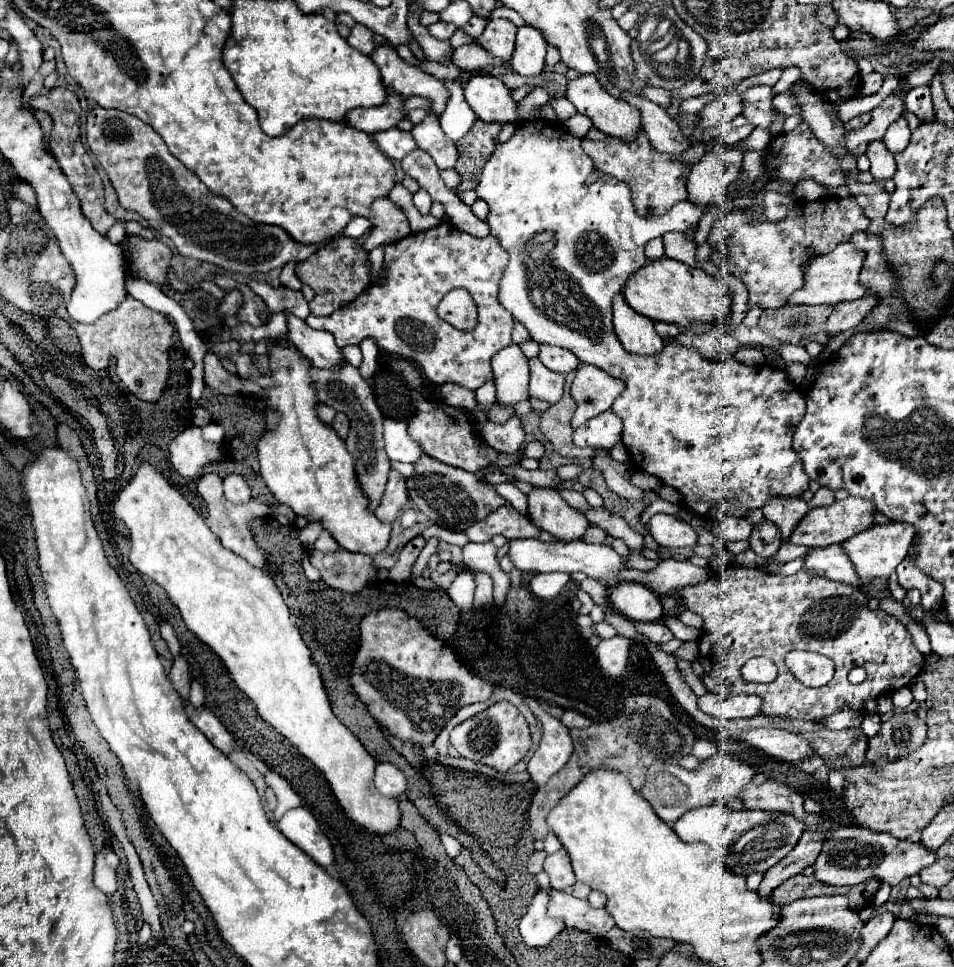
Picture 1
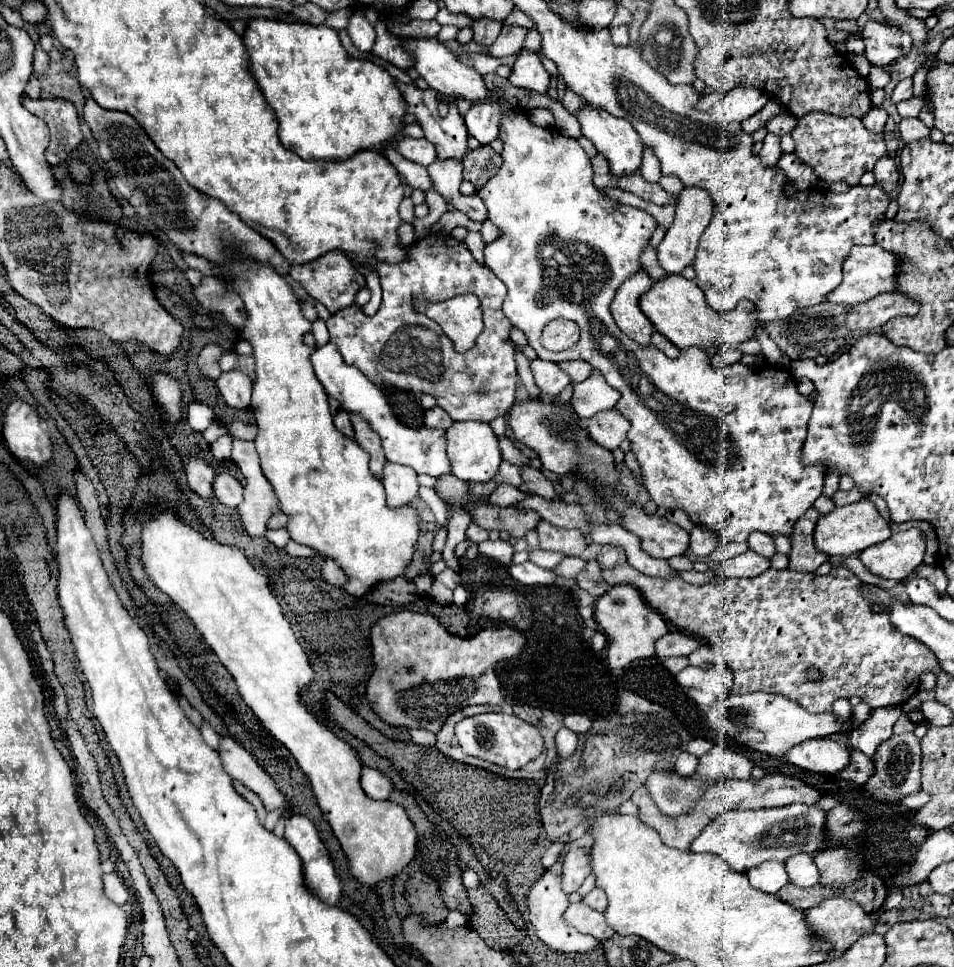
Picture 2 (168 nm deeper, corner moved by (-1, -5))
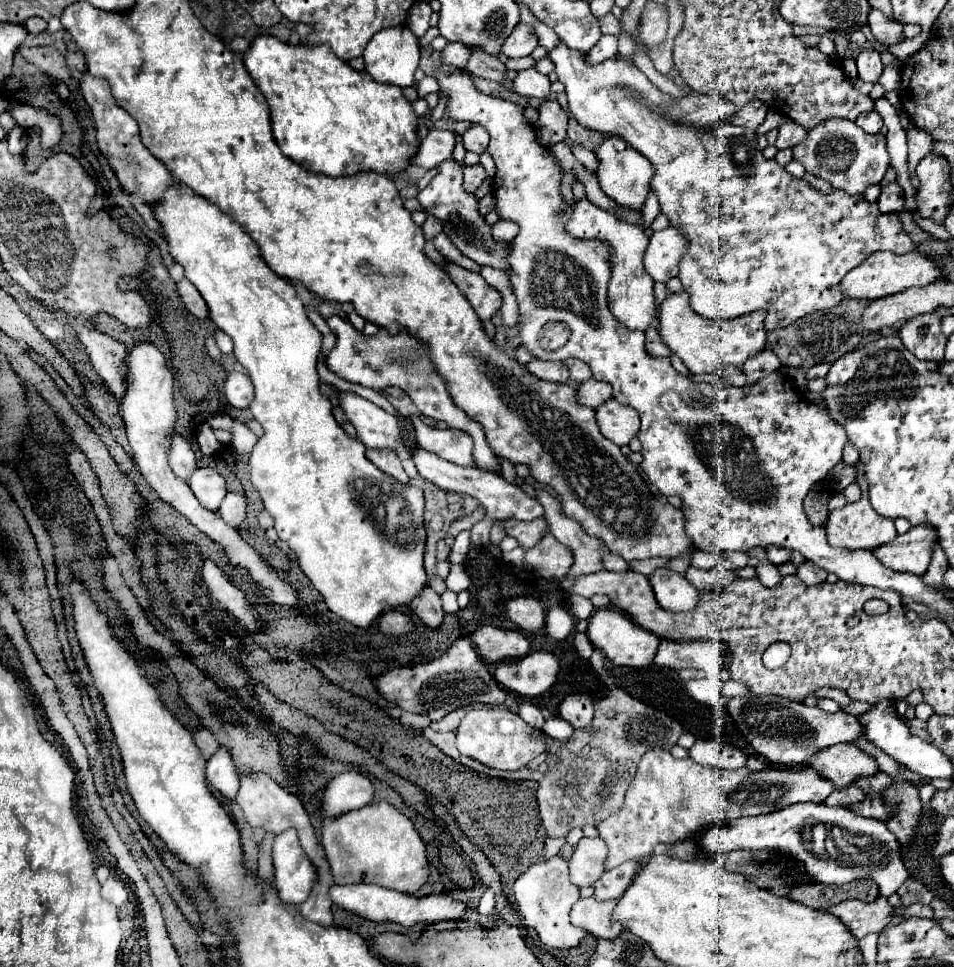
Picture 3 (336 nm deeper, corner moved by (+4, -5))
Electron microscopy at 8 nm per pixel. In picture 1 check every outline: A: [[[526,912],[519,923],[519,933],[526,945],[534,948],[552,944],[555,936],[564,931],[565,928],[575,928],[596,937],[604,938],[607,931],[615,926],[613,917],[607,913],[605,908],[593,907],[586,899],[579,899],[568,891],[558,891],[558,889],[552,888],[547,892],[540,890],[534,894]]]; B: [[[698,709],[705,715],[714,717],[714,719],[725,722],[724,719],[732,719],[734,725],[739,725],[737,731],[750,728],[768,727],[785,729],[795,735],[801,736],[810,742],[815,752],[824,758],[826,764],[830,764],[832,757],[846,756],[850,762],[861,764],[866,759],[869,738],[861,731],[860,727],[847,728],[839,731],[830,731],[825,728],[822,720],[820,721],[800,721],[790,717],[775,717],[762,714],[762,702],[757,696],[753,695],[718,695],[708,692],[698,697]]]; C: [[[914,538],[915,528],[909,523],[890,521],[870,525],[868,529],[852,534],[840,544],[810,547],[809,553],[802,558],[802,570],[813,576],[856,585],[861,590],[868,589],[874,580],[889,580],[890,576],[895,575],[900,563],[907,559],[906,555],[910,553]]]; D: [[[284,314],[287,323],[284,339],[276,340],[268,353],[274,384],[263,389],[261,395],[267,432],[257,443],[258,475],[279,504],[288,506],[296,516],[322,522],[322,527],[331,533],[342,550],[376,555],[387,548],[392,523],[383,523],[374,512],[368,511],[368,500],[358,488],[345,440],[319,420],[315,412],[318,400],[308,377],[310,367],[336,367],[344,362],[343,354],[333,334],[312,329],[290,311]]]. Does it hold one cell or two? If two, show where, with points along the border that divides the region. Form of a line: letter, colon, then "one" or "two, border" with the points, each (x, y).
A: two, border (547, 891), (547, 914), (559, 918), (566, 927)
B: two, border (761, 714), (740, 717), (733, 721)
C: two, border (840, 544), (842, 551), (852, 564), (857, 578), (865, 588)
D: two, border (284, 339), (287, 339), (312, 366)

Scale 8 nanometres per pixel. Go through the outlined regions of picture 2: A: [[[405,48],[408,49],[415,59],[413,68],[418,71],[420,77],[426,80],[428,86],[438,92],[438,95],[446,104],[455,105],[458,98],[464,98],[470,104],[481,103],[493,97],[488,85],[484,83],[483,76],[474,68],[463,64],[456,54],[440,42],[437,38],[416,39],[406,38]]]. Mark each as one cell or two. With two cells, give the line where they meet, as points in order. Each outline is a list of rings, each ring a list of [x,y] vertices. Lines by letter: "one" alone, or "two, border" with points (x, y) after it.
A: one

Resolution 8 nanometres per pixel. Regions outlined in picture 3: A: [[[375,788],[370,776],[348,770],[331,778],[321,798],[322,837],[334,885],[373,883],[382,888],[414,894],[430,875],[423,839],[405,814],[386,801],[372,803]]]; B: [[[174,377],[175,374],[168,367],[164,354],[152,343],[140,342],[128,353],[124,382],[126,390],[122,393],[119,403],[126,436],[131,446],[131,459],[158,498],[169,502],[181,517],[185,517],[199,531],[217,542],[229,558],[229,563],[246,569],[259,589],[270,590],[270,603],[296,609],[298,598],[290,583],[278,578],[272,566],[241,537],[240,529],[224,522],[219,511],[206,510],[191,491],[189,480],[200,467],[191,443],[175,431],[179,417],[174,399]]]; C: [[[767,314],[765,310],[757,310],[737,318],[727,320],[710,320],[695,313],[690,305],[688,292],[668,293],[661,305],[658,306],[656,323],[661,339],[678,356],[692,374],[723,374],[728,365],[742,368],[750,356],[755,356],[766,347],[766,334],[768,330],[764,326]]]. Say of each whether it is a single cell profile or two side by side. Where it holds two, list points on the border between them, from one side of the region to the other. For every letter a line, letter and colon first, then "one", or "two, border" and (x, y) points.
A: two, border (371, 803), (348, 812), (339, 813), (336, 816), (321, 814)
B: two, border (176, 433), (171, 438), (169, 446), (168, 466), (176, 477), (187, 483)
C: one

